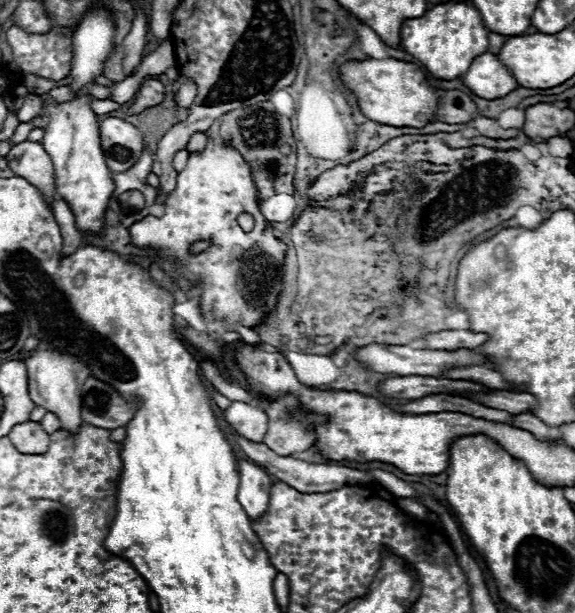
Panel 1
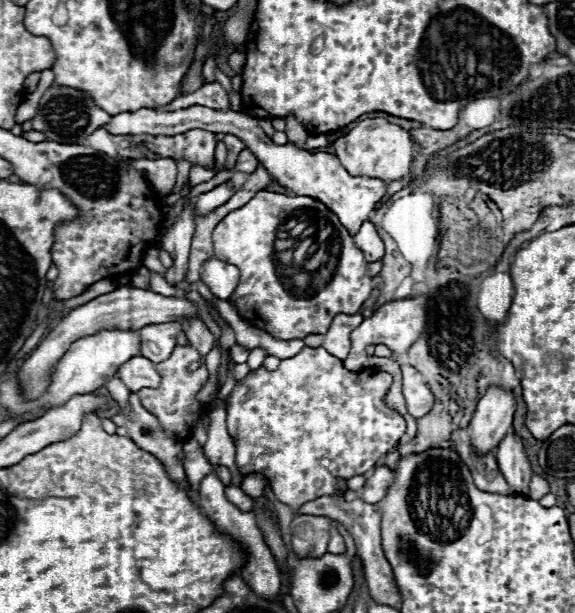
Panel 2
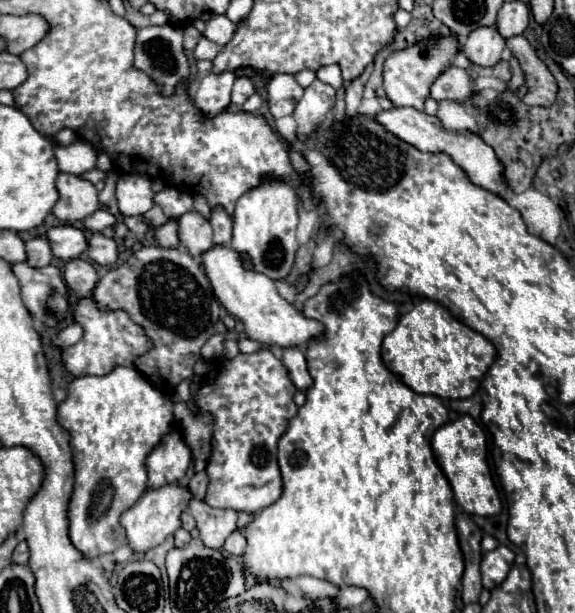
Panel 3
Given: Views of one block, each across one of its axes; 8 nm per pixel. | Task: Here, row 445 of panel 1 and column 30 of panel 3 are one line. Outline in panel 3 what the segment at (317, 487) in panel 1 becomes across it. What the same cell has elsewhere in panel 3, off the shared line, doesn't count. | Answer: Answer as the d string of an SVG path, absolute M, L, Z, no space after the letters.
M36 236L32 240L26 242L26 250L28 250L28 264L42 268L46 264L52 262L52 248L46 236Z

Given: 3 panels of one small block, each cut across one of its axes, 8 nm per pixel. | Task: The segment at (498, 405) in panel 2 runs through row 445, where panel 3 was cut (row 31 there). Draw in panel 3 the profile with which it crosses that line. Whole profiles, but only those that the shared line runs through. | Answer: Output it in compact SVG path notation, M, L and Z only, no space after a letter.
M482 26L468 36L466 44L462 46L462 52L470 62L478 66L494 66L500 62L504 48L506 40L500 36L496 26Z

